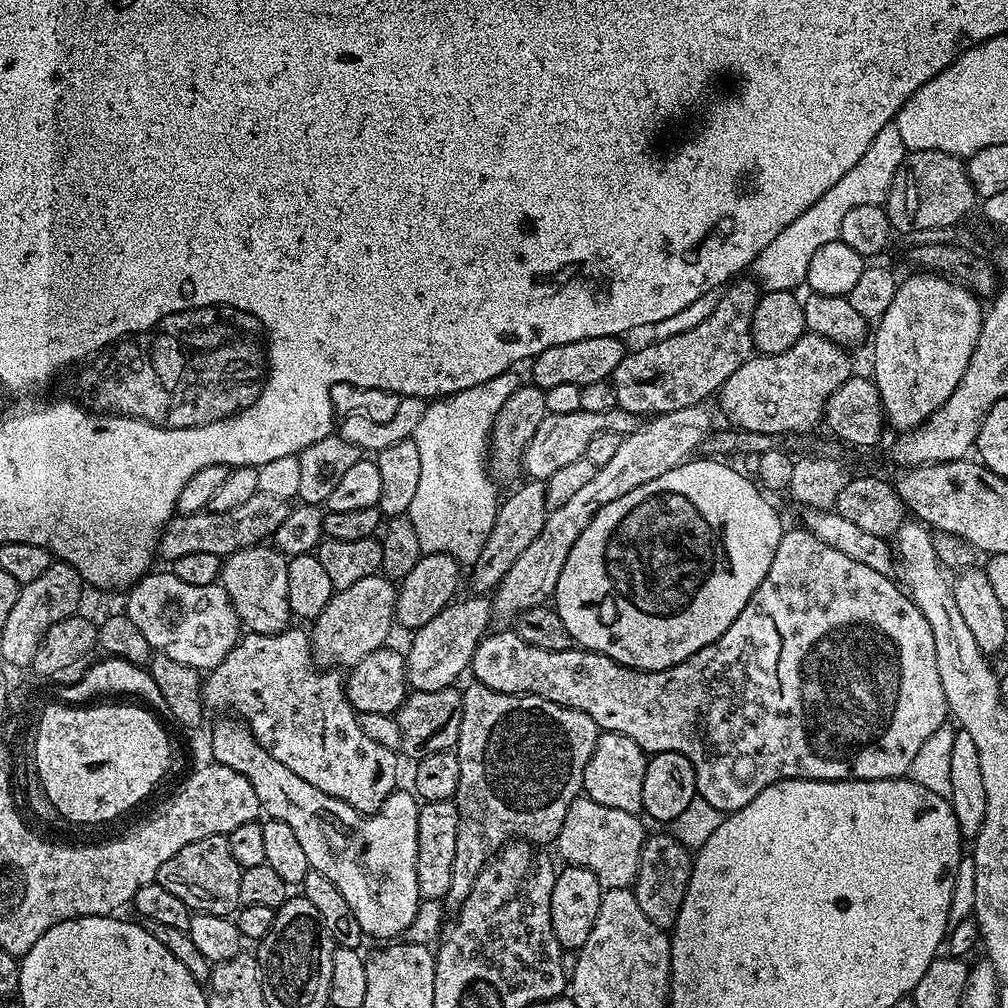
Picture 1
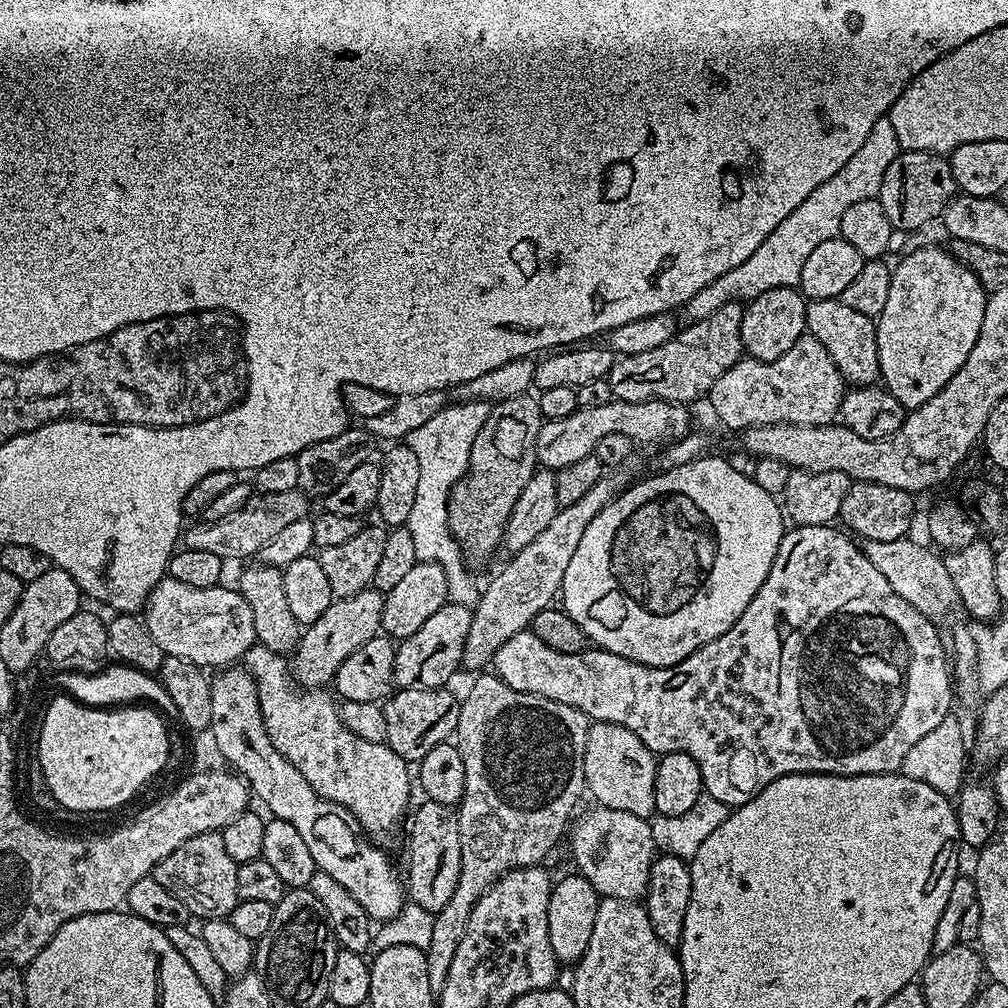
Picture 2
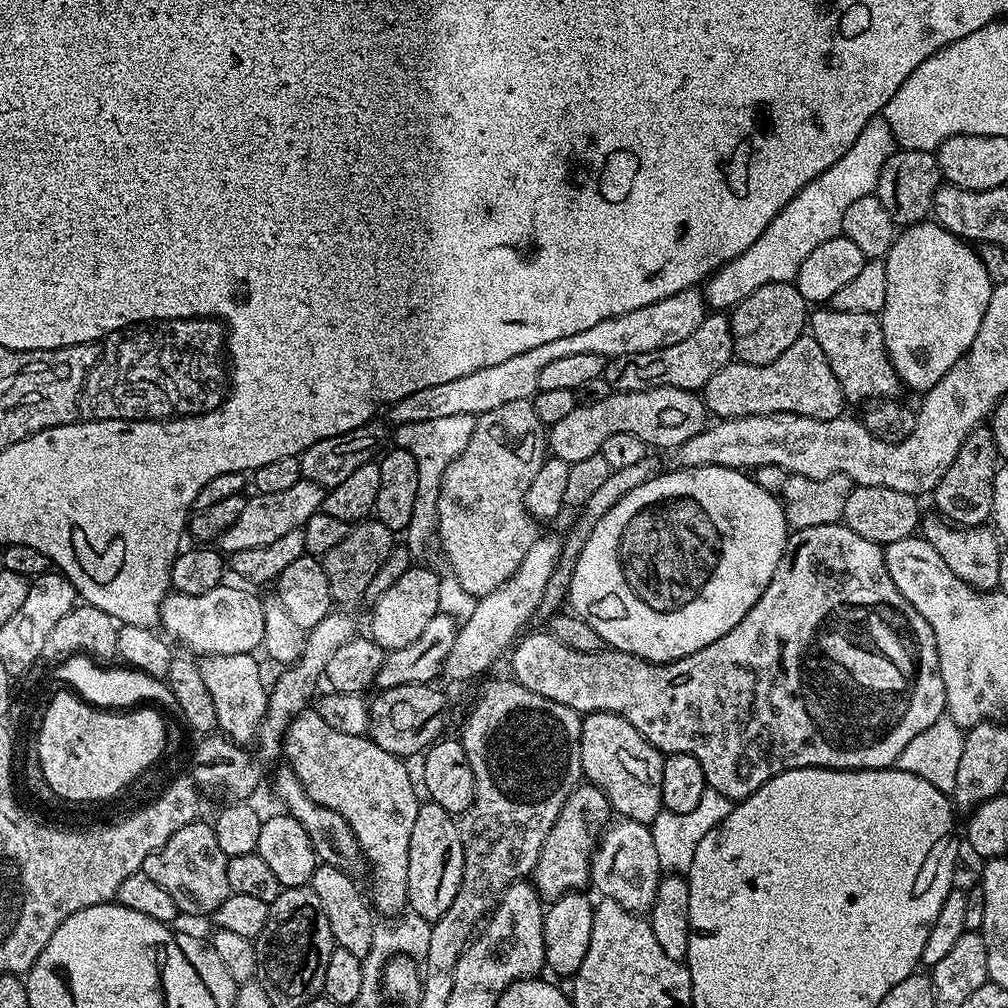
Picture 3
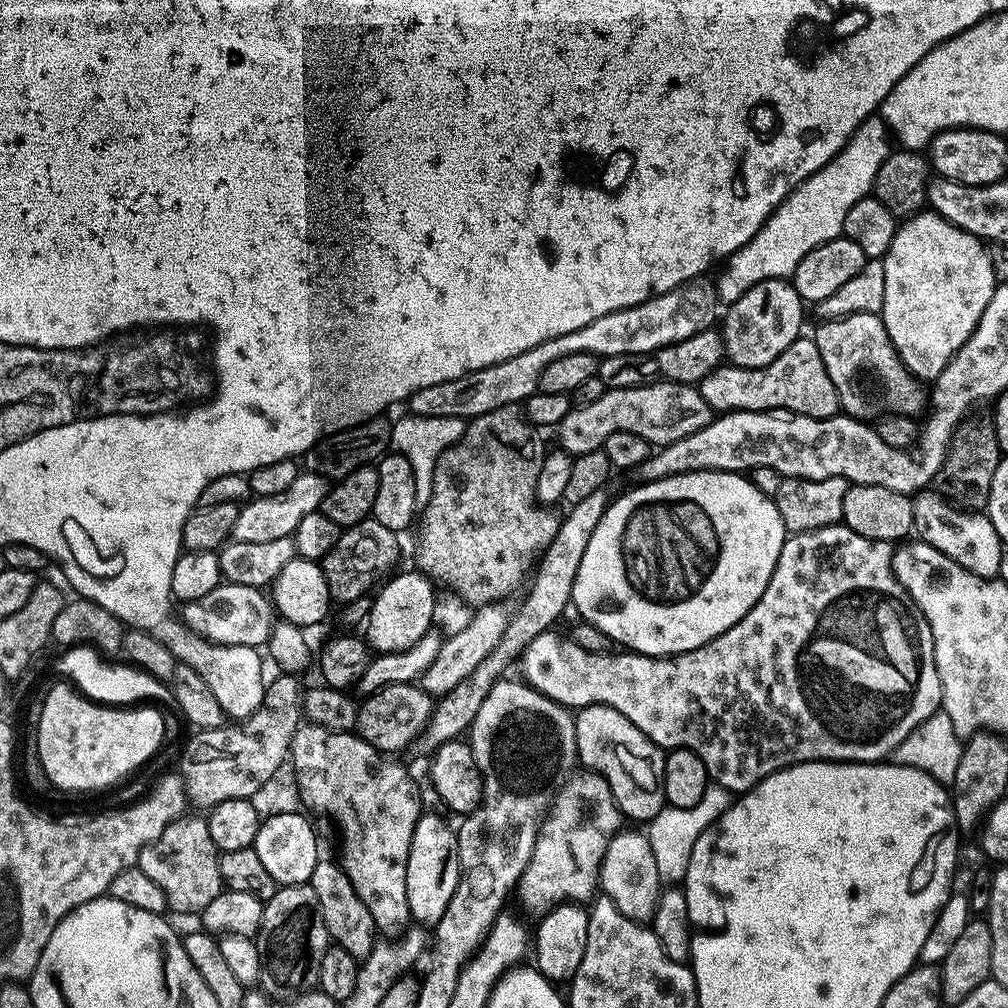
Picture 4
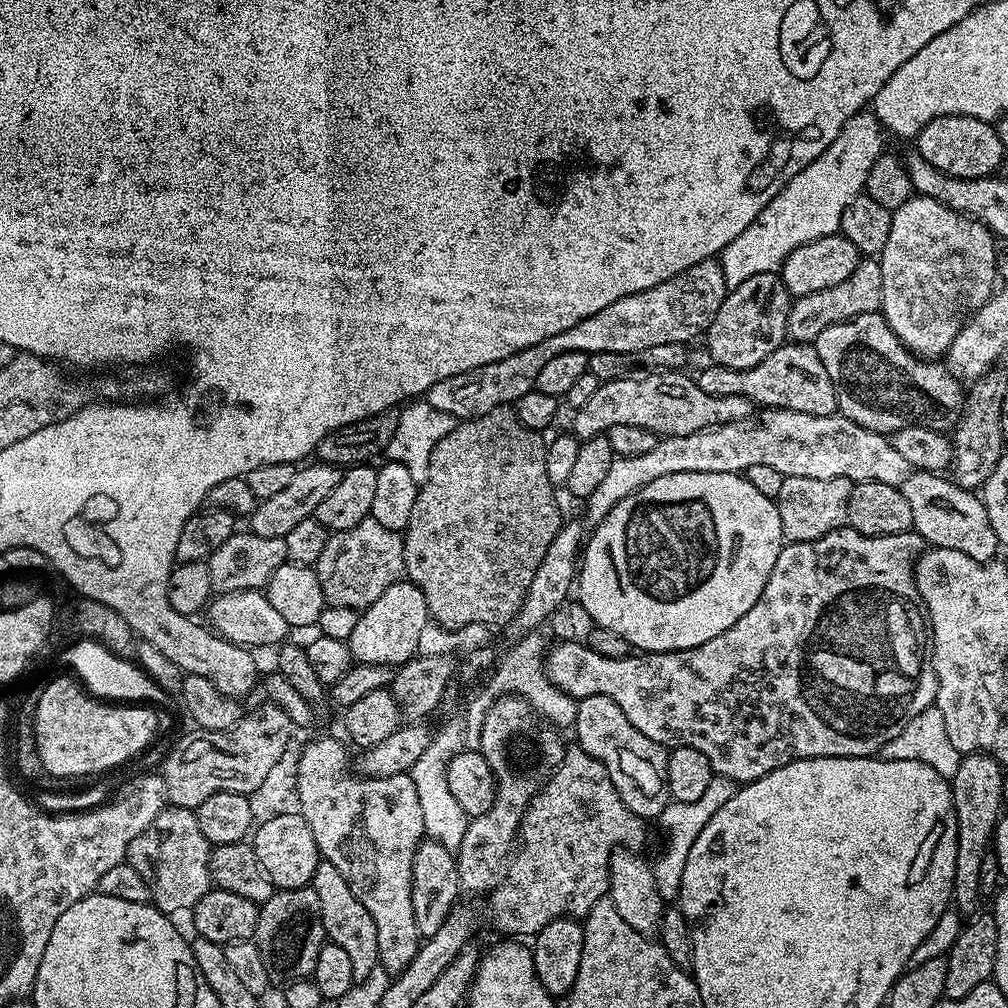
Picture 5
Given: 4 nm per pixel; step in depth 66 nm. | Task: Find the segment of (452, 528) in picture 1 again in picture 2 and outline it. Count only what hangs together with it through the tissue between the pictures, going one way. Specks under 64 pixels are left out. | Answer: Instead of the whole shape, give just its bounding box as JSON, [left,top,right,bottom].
[406,400,489,609]

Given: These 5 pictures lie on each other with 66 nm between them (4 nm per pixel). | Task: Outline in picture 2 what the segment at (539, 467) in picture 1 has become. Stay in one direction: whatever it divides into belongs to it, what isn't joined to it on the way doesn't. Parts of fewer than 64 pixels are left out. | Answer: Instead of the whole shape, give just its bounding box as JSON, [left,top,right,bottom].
[536,398,690,470]

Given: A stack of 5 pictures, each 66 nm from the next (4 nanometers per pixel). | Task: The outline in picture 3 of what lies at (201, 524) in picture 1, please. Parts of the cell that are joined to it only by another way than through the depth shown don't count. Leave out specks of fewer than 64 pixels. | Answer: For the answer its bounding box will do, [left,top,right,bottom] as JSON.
[218,479,325,554]

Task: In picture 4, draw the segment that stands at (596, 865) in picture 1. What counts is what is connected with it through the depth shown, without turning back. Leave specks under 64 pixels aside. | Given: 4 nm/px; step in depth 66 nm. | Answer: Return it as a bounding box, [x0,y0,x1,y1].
[598,831,662,921]

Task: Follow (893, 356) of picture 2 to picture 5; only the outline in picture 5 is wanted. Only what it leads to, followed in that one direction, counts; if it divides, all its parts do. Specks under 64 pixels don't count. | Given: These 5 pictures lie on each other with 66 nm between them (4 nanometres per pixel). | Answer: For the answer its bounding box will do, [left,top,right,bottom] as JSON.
[878,194,998,358]

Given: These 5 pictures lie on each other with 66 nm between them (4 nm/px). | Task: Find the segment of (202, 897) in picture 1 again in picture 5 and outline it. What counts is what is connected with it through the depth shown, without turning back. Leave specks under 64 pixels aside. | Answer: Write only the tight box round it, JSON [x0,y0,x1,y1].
[126,806,213,914]

